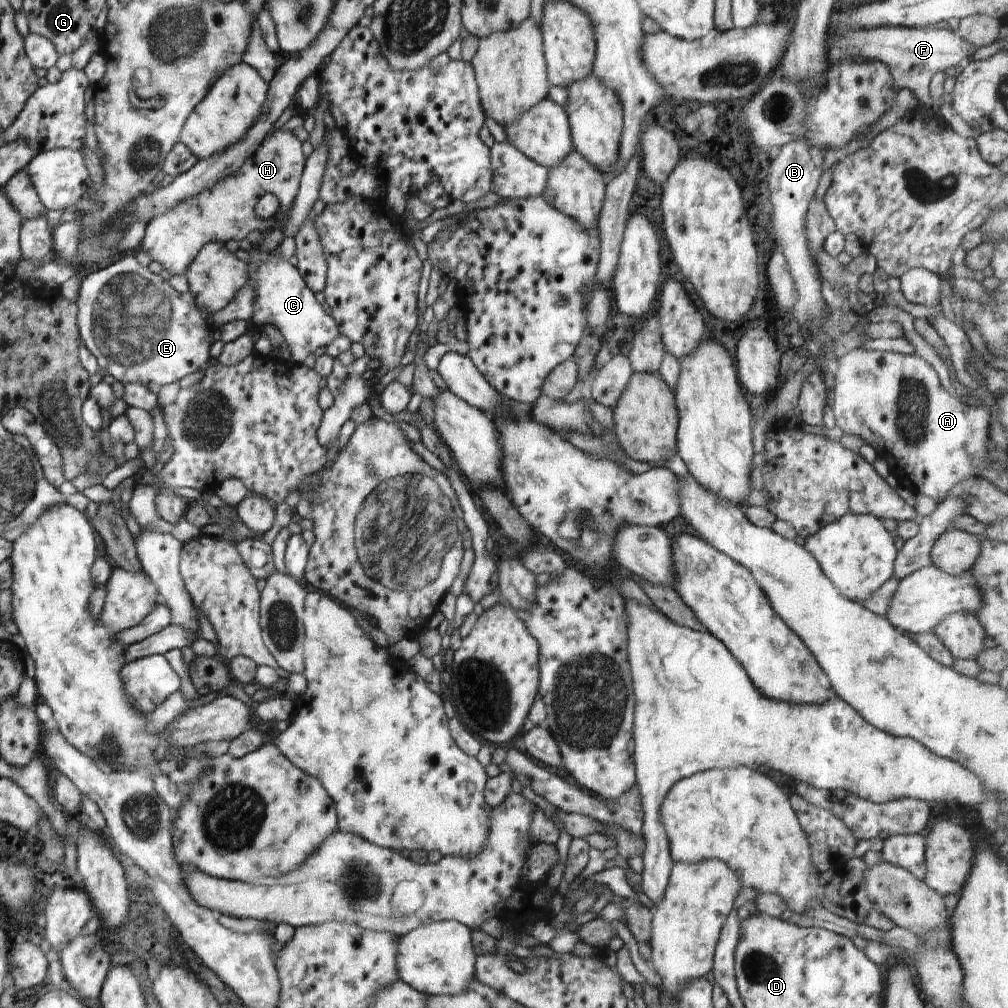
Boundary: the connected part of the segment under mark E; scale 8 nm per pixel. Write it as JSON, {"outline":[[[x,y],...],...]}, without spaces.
{"outline":[[[133,252],[86,276],[78,290],[76,304],[79,307],[78,326],[83,329],[86,348],[96,357],[99,372],[103,375],[110,374],[120,382],[140,382],[158,394],[162,386],[179,382],[192,372],[204,370],[208,363],[214,361],[208,342],[210,324],[205,314],[196,307],[191,293],[178,293],[160,275],[141,266]]]}

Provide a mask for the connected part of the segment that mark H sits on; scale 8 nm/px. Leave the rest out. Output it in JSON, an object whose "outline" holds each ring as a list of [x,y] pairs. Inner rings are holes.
{"outline":[[[278,129],[264,138],[257,151],[234,174],[212,185],[209,190],[201,190],[197,195],[181,200],[171,209],[156,213],[146,223],[140,248],[152,261],[162,264],[168,274],[187,275],[188,267],[206,243],[239,241],[252,230],[264,232],[279,228],[277,222],[286,218],[299,191],[305,162],[302,143],[296,135],[292,131]],[[267,192],[276,195],[279,200],[280,210],[276,220],[259,219],[255,215],[255,204]]]}

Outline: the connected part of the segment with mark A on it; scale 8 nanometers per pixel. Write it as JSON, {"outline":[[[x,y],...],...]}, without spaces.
{"outline":[[[863,347],[837,358],[838,369],[835,373],[834,402],[832,412],[835,426],[843,434],[860,436],[875,450],[882,450],[880,457],[886,456],[890,472],[897,472],[910,480],[910,488],[924,496],[942,502],[947,492],[960,481],[974,477],[976,468],[990,466],[989,442],[990,420],[989,405],[973,407],[948,393],[932,365],[915,354],[903,355],[892,351],[868,350]]]}

